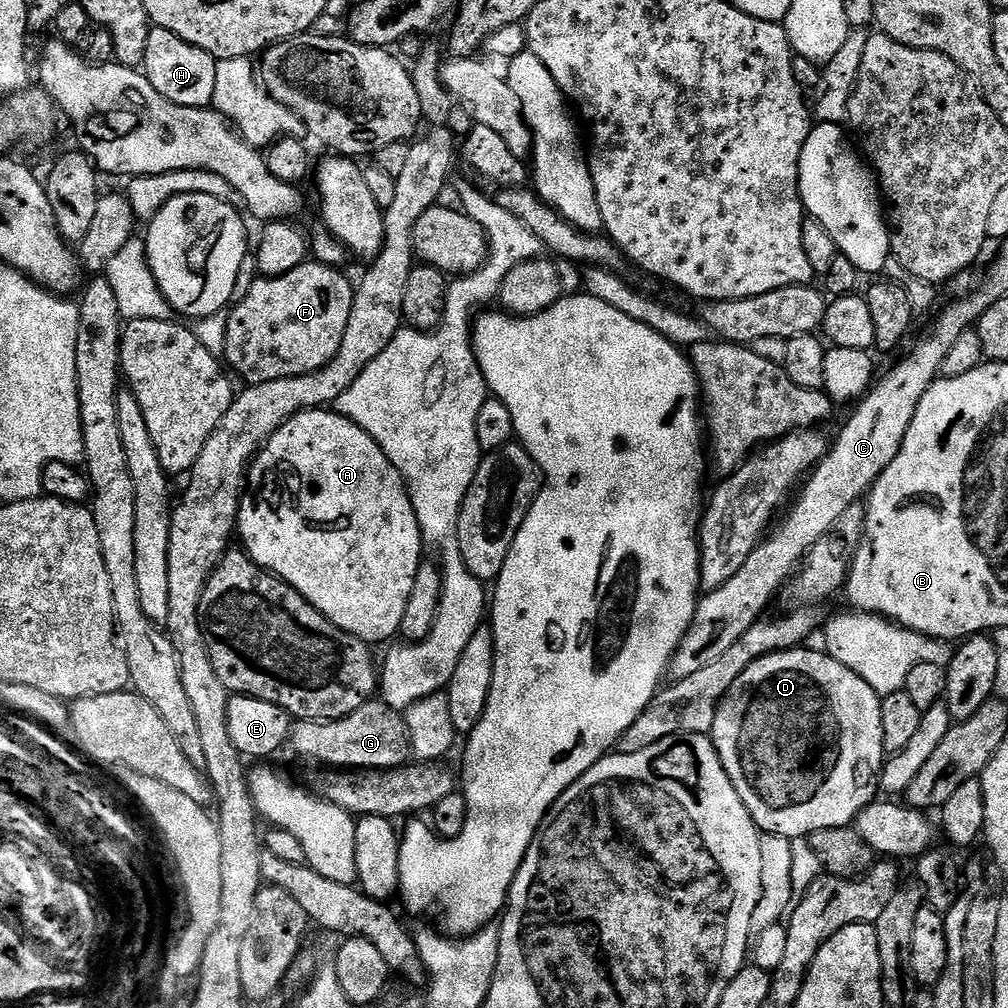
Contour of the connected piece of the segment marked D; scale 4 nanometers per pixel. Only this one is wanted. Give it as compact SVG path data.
M808 646L790 648L787 652L771 652L769 656L755 660L753 664L746 666L746 670L742 670L742 674L738 674L738 682L734 682L734 686L730 686L730 690L724 695L724 700L718 706L710 735L712 745L716 748L718 758L726 770L738 798L742 798L746 810L751 814L752 820L761 833L778 834L791 841L813 836L818 830L847 828L867 804L873 803L877 799L878 781L886 759L883 748L881 699L878 693L870 690L870 686L866 686L866 682L862 682L862 678L858 678L858 674L854 674L854 670L846 670L846 666L842 666L842 662L838 662L823 650L811 652Z

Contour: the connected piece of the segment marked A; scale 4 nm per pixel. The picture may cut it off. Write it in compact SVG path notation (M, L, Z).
M311 408L309 412L299 412L292 416L266 443L257 451L247 473L246 487L244 494L240 498L240 513L236 519L236 532L238 540L242 543L243 551L248 553L252 561L260 568L277 576L279 580L284 580L302 598L306 598L335 628L346 630L354 634L360 640L368 641L369 645L377 646L383 640L391 641L397 635L402 626L402 614L406 614L406 602L410 602L410 590L414 590L416 575L422 563L420 548L420 527L418 518L414 514L412 499L408 493L408 487L404 485L404 479L398 469L382 454L378 442L366 434L354 422L350 422L346 417L340 415L335 410L325 410L322 408Z

